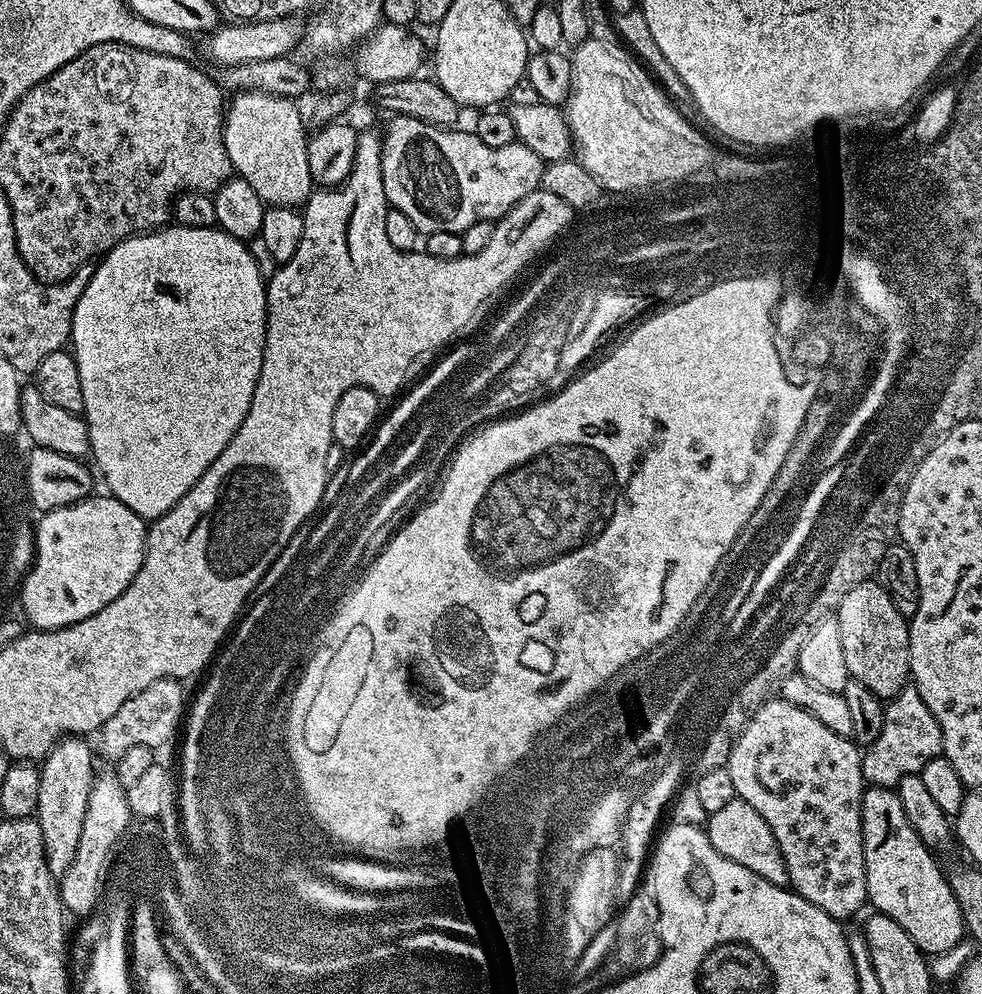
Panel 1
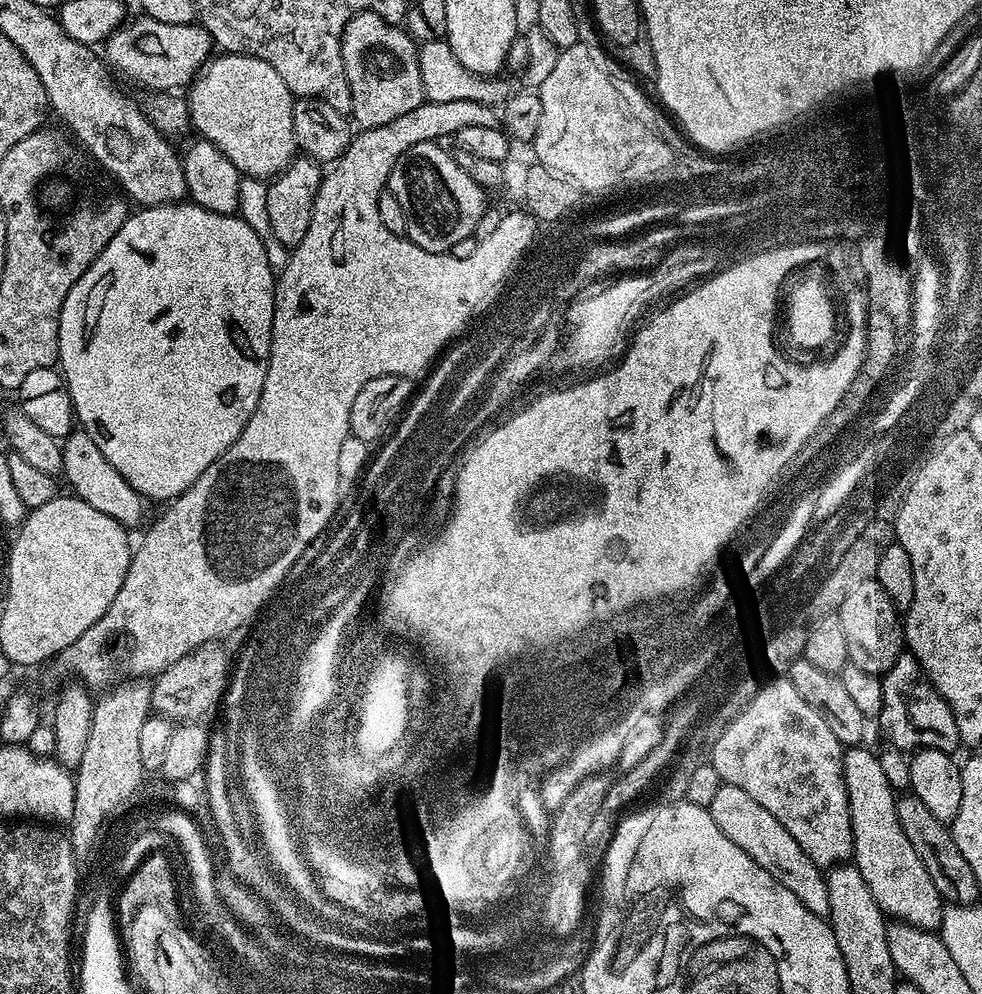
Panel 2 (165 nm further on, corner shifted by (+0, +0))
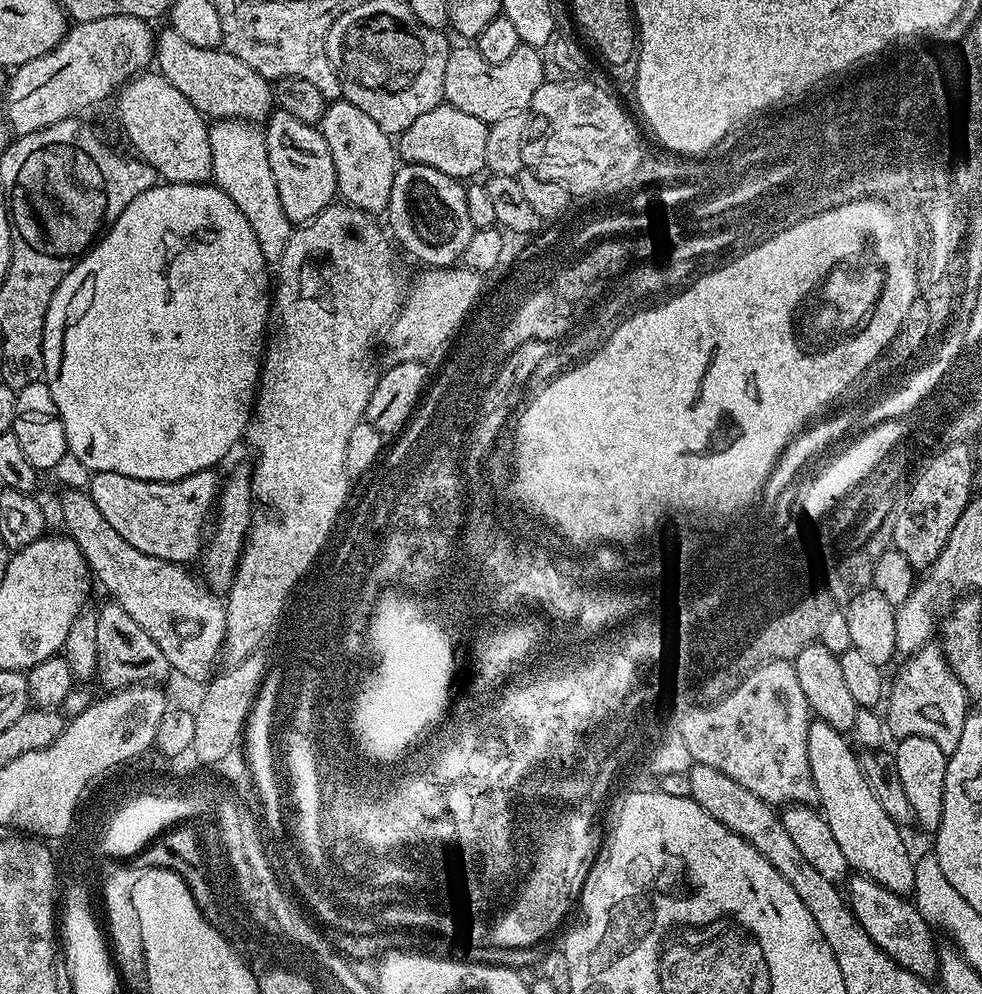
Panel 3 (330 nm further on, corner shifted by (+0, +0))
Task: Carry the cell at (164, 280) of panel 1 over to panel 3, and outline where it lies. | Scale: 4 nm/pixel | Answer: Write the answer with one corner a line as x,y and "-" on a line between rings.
160,182
157,183
156,187
146,190
142,194
138,194
138,198
134,198
134,202
130,202
130,206
126,206
126,210
122,210
122,214
113,222
112,227
101,236
100,243
72,267
70,274
66,274
66,278
58,286
56,293
52,295
50,310
46,314
46,326
44,327
43,379
46,381
48,389
50,390
50,398
54,398
54,406
58,406
58,414
60,415
60,421
64,427
64,437
68,443
71,459
74,458
82,467
89,468
89,473
92,474
97,472
113,472
114,474
126,474
130,478
138,478
139,480
149,479
150,472
148,472
148,467
151,466
152,460
148,457
148,423
152,420
152,408
147,404
147,400
151,398
152,392
156,392
155,479
161,482
165,480
181,480
195,472
206,472
215,469
217,467
215,464
218,463
239,440
241,443
242,437
248,431
248,422
252,419
252,413
256,402
256,389
260,383
260,365
264,359
268,318
270,315
270,276
268,280
268,269
270,269
270,264
264,259
262,249
258,244
258,238
255,237
255,232
251,229
250,223
247,222
241,210
238,210
238,206
236,206
234,202
231,201
230,197
228,197
221,188
217,187
215,183
170,184
167,182

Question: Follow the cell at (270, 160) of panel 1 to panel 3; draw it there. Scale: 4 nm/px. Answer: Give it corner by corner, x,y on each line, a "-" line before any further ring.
171,26
155,37
154,64
159,75
170,82
190,98
190,102
205,118
213,121
235,120
259,122
273,111
274,92
269,81
258,74
242,58
234,58
234,54
225,52
223,47
203,48
193,46
181,38

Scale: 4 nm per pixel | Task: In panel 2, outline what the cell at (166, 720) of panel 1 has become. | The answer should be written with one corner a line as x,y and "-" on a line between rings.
220,642
203,644
200,648
194,649
186,658
174,662
165,672
155,677
152,684
152,712
158,716
165,716
167,720
171,720
174,716
196,715
201,709
207,708
209,701
223,697
230,675
230,654
228,658
228,652
222,645
223,643

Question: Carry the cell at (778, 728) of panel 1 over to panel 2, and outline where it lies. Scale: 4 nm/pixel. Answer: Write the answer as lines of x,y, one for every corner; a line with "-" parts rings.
780,678
762,683
752,701
723,725
722,736
710,751
710,763
718,770
723,783
746,790
754,802
766,806
790,830
794,842
810,854
810,862
827,870
852,856
852,823
844,781
845,751
845,745
834,738
822,714
804,701
788,679

